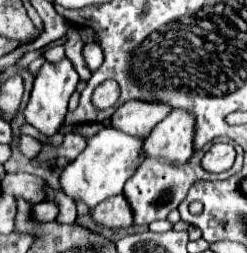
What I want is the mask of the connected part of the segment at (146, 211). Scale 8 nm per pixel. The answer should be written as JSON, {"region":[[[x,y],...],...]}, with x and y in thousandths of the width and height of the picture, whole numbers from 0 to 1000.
{"region":[[[862,553],[862,561],[846,561],[846,569],[830,569],[814,593],[798,593],[749,648],[733,648],[733,656],[709,656],[709,648],[692,648],[692,640],[676,640],[676,632],[660,632],[660,625],[595,625],[571,656],[563,656],[563,672],[530,696],[530,711],[514,711],[514,727],[506,727],[506,775],[514,775],[514,791],[522,791],[522,806],[530,806],[530,822],[538,822],[538,846],[547,846],[547,885],[555,893],[587,893],[587,885],[611,885],[619,870],[660,870],[660,862],[676,862],[676,846],[692,838],[692,830],[709,830],[741,791],[749,791],[749,775],[757,775],[757,759],[765,759],[765,743],[789,727],[789,719],[806,719],[806,711],[911,711],[931,696],[911,696],[919,684],[891,688],[838,688],[814,656],[806,656],[806,640],[814,640],[814,625],[838,593],[846,593],[846,577],[862,577],[870,561],[887,561],[887,553]]]}

